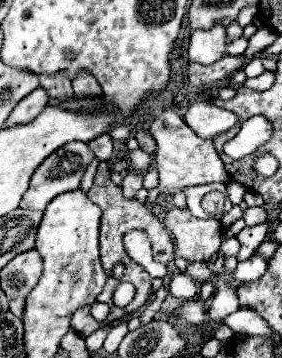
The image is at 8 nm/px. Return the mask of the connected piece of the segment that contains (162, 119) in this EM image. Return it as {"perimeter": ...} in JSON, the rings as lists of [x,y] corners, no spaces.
{"perimeter":[[[172,109],[162,111],[150,125],[150,133],[156,139],[156,169],[160,173],[160,187],[152,189],[148,201],[156,201],[158,193],[162,191],[182,191],[192,185],[206,185],[206,183],[226,183],[228,171],[214,149],[212,139],[200,139],[184,119],[180,119]]]}

